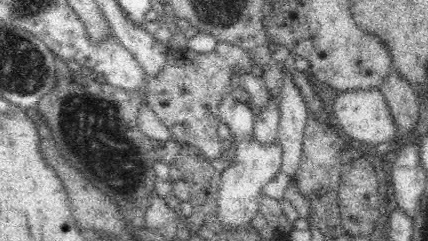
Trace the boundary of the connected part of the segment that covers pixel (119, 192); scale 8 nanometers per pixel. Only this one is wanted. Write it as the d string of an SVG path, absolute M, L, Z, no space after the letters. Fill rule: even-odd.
M75 71L69 77L57 75L57 81L55 89L41 97L36 105L49 121L61 155L83 173L87 181L95 183L103 195L111 195L125 219L139 219L141 223L157 179L154 162L162 159L170 165L183 144L177 145L177 141L171 139L165 147L164 142L149 139L134 128L134 119L143 102L141 92L101 84Z

